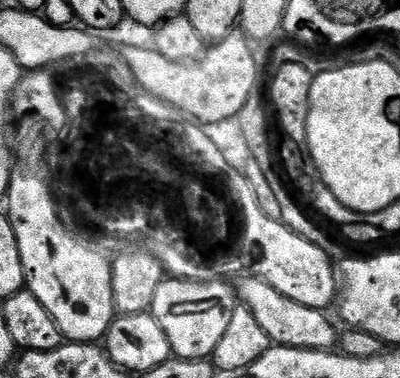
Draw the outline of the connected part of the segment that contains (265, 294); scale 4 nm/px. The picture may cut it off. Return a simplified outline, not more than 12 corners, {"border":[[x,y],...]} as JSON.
{"border":[[244,275],[239,300],[273,345],[323,353],[338,329],[325,310]]}

